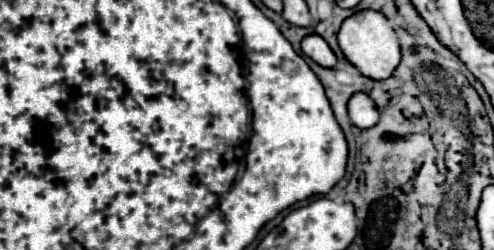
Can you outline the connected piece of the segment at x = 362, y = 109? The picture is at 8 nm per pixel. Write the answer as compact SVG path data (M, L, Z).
M355 93L349 99L349 117L353 125L369 129L379 121L379 111L367 93Z

